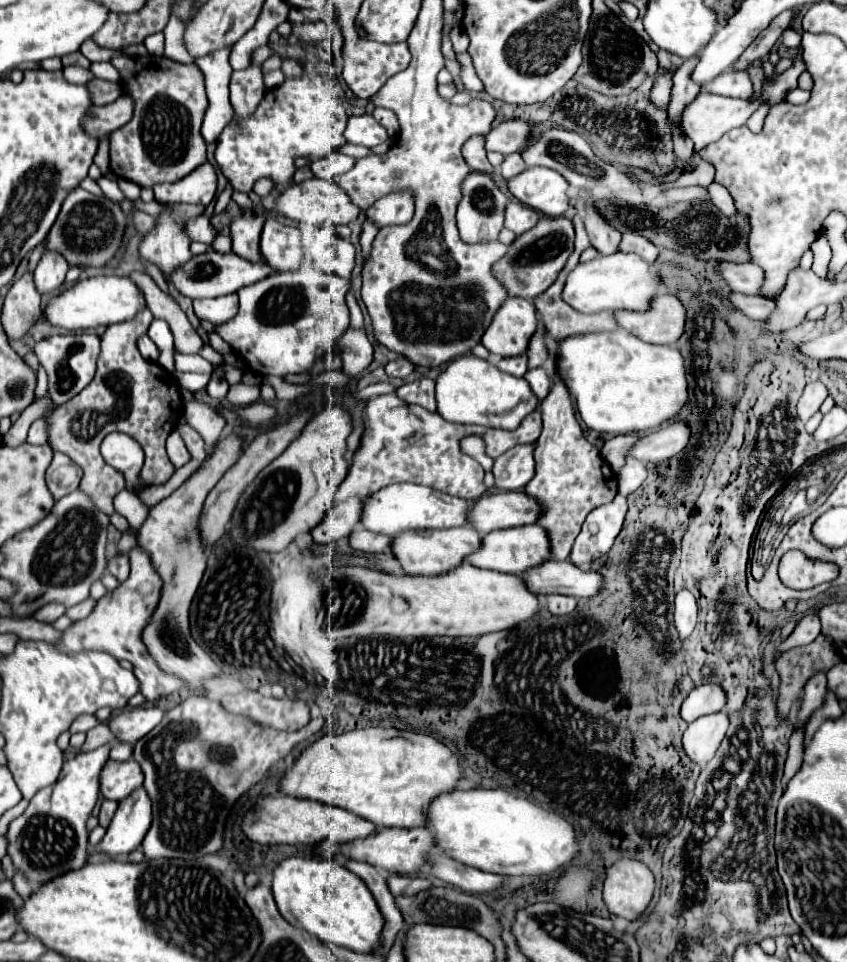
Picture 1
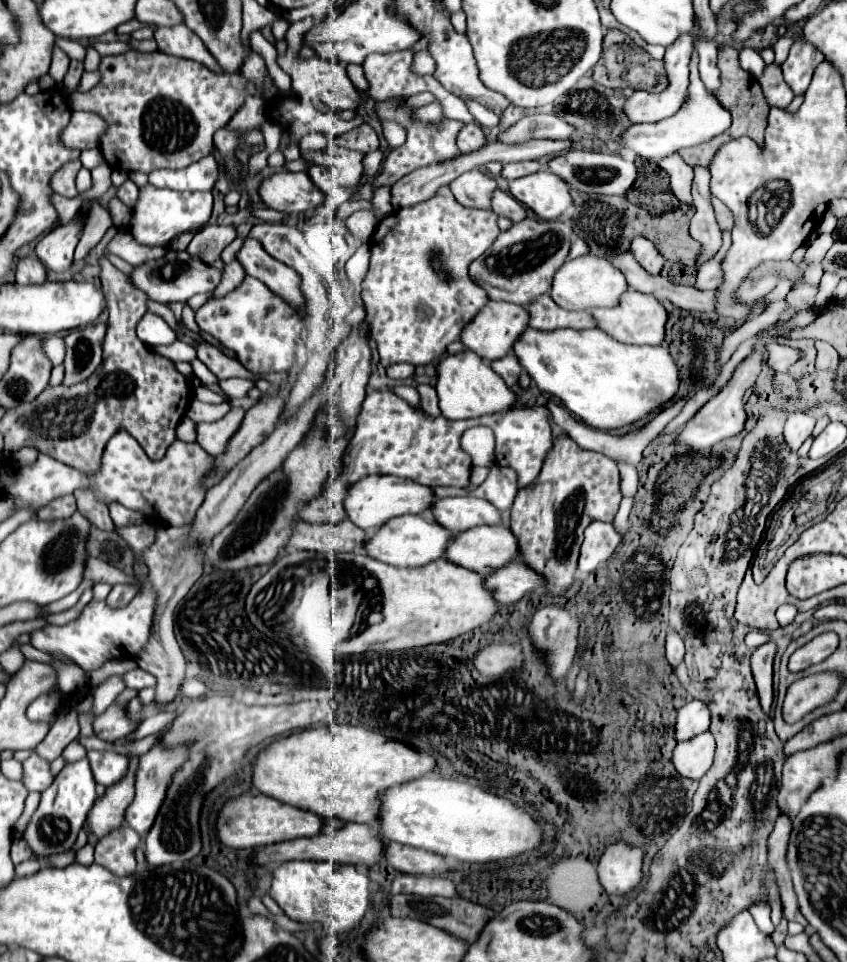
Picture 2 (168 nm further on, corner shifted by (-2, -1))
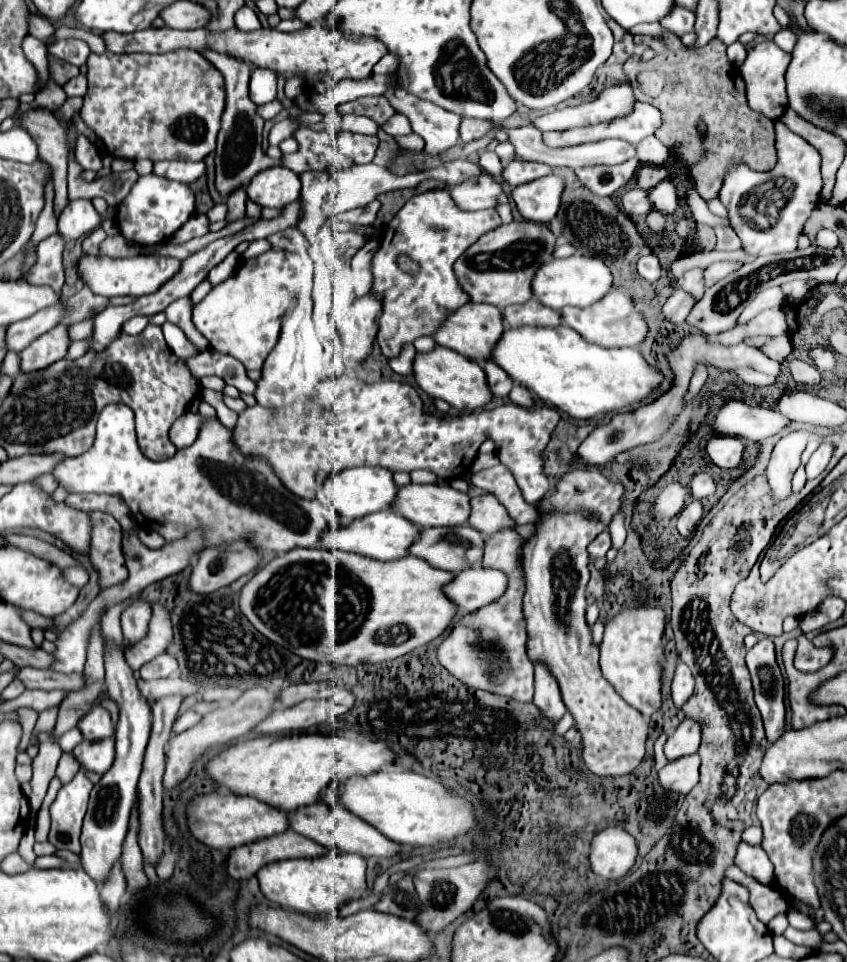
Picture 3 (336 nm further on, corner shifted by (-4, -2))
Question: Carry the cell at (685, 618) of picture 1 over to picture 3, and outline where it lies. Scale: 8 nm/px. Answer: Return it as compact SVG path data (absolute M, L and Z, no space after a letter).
M678 662L674 678L672 678L672 700L680 708L694 690L694 678L690 674L690 668L684 662Z

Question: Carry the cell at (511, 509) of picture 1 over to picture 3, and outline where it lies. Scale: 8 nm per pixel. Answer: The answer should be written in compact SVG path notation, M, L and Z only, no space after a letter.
M408 484L402 486L398 492L398 500L394 508L408 520L412 520L420 528L434 528L434 526L462 526L470 518L470 496L458 492L450 486L436 486L436 484Z

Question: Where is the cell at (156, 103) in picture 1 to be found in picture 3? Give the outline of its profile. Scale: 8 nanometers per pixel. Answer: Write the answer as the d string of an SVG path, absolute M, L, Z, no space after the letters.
M196 50L168 54L90 54L88 92L80 110L82 122L96 132L112 156L124 160L204 160L216 148L216 136L226 106L222 74Z

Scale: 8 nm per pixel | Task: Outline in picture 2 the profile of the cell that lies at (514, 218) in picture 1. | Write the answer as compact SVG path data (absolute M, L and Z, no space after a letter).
M496 189L492 193L492 211L496 211L500 217L508 217L512 221L520 221L526 217L526 209L518 201L514 201L512 195L508 195L500 189Z

